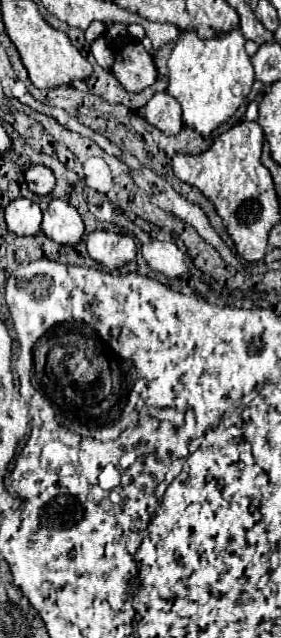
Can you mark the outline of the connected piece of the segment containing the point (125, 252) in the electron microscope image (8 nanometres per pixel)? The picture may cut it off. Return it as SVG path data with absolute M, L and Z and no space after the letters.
M94 231L88 235L86 245L90 257L108 269L118 269L136 257L136 241L126 233Z

